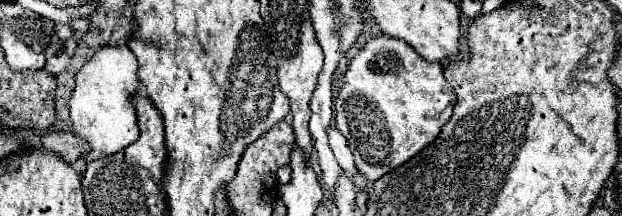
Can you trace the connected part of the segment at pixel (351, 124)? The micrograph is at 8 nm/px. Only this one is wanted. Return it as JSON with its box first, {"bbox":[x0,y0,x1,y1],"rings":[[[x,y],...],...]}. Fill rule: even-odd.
{"bbox":[335,36,455,182],"rings":[[[379,36],[359,50],[345,72],[341,92],[335,100],[335,126],[347,138],[357,168],[367,176],[367,180],[375,182],[429,146],[439,136],[441,126],[451,118],[455,102],[455,92],[445,82],[439,62],[427,62],[403,40]]]}

